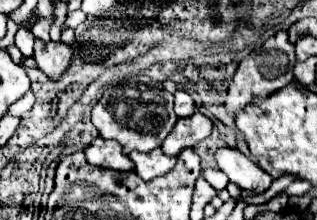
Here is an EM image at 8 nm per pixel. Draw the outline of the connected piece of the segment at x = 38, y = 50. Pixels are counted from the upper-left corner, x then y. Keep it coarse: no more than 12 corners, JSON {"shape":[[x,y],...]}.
{"shape":[[64,42],[34,44],[34,60],[50,78],[60,80],[72,62]]}

